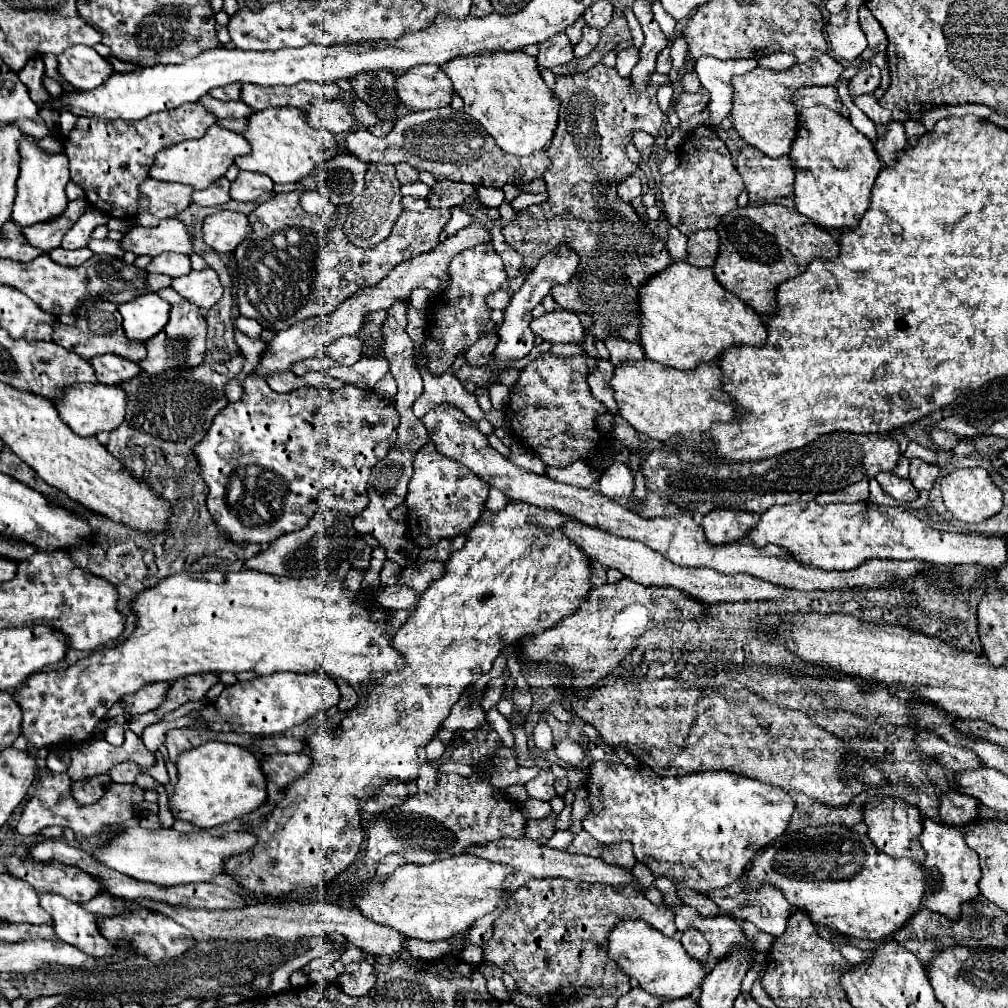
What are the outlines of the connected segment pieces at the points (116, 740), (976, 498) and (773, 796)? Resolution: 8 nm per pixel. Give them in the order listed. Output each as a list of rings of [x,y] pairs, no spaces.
[[[110,726],[106,732],[104,732],[104,740],[114,744],[114,746],[120,746],[124,742],[124,728],[122,726]]]
[[[958,468],[940,486],[946,508],[962,522],[982,522],[1002,508],[1002,490],[984,468]]]
[[[598,760],[590,764],[590,778],[588,778],[588,800],[592,810],[588,812],[588,816],[582,820],[582,826],[588,834],[592,834],[598,842],[602,844],[616,844],[622,840],[632,842],[634,846],[634,856],[636,860],[644,862],[654,874],[662,874],[668,876],[672,882],[684,882],[686,886],[698,890],[698,892],[706,892],[706,890],[714,890],[714,888],[724,888],[728,884],[732,884],[734,880],[738,880],[744,874],[744,868],[752,862],[752,856],[756,852],[760,852],[764,846],[768,846],[774,838],[782,836],[784,830],[788,828],[790,816],[794,814],[794,800],[788,792],[784,792],[782,788],[776,786],[766,786],[760,784],[758,780],[748,780],[746,776],[734,774],[729,771],[701,771],[687,774],[682,777],[664,777],[656,776],[656,772],[652,772],[652,768],[644,768],[644,764],[638,764],[636,768],[628,768],[624,762],[616,760],[616,762],[606,762],[606,760]]]

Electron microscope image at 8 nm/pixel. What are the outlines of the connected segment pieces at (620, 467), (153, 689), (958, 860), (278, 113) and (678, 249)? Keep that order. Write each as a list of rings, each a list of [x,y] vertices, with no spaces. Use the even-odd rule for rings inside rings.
[[[610,462],[599,481],[602,494],[613,498],[616,496],[632,496],[634,490],[634,472],[624,462]]]
[[[170,682],[149,683],[144,688],[140,688],[136,694],[120,698],[119,701],[125,706],[126,716],[144,714],[158,708],[164,702],[170,686]]]
[[[924,818],[922,824],[924,824],[924,830],[920,834],[920,844],[926,850],[924,866],[936,868],[944,876],[940,890],[936,894],[928,896],[924,900],[924,906],[932,912],[938,912],[938,914],[944,914],[944,916],[956,920],[960,916],[960,904],[966,900],[972,900],[978,894],[980,860],[978,860],[976,852],[972,852],[972,848],[968,848],[968,844],[964,842],[960,828],[934,822],[932,818]]]
[[[268,108],[264,112],[254,112],[248,122],[250,128],[244,132],[244,138],[250,142],[252,152],[248,156],[236,158],[234,164],[240,170],[266,174],[276,184],[304,180],[318,164],[340,154],[338,138],[328,130],[312,128],[308,124],[308,112],[300,108]]]
[[[670,228],[668,234],[670,234],[670,238],[668,238],[668,242],[666,242],[666,248],[668,248],[670,256],[672,256],[674,260],[686,260],[686,258],[688,258],[688,252],[686,252],[686,242],[688,242],[688,238],[686,238],[678,228]]]

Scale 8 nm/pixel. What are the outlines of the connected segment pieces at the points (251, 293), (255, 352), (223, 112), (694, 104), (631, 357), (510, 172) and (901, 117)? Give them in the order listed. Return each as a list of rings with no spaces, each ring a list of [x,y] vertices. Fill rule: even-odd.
[[[286,192],[278,194],[272,200],[260,204],[256,210],[250,212],[252,220],[252,236],[242,242],[236,248],[236,262],[238,262],[238,306],[240,314],[260,320],[262,328],[266,330],[284,330],[292,324],[312,318],[312,316],[326,316],[334,312],[348,296],[354,296],[356,292],[376,286],[388,272],[412,256],[420,256],[422,252],[432,250],[438,244],[438,234],[442,232],[442,226],[450,219],[450,213],[445,209],[428,208],[424,212],[410,212],[402,210],[402,214],[396,218],[396,224],[390,232],[390,236],[372,246],[372,248],[358,248],[350,244],[350,240],[344,236],[342,224],[348,206],[336,206],[338,214],[336,218],[324,218],[308,214],[300,206],[300,194],[298,192]]]
[[[235,329],[234,338],[245,357],[244,368],[236,377],[243,383],[246,376],[252,374],[254,368],[256,368],[260,354],[266,347],[266,343],[261,343],[263,342],[262,340],[252,340],[237,329]]]
[[[210,94],[200,98],[200,102],[216,116],[216,118],[248,118],[254,110],[248,108],[242,100],[236,100],[236,102],[220,102],[216,98],[212,98]]]
[[[700,88],[698,92],[690,94],[690,92],[680,92],[680,96],[674,100],[674,110],[678,114],[678,118],[682,122],[688,122],[694,114],[702,112],[708,108],[708,92],[704,88]]]
[[[608,338],[606,346],[608,346],[610,360],[612,360],[614,366],[620,366],[624,362],[646,360],[644,350],[642,350],[640,344],[632,344],[632,342],[626,342],[626,340],[620,340],[620,338]]]
[[[444,106],[428,112],[410,112],[396,120],[394,128],[386,136],[374,136],[368,128],[360,128],[346,136],[348,150],[364,162],[400,164],[408,162],[418,170],[426,170],[436,178],[452,182],[468,182],[474,186],[502,188],[504,184],[524,186],[536,178],[542,178],[548,170],[548,150],[538,150],[530,156],[514,156],[502,152],[494,138],[464,110]]]
[[[862,94],[858,98],[854,98],[854,104],[876,124],[886,124],[886,122],[904,122],[908,120],[910,116],[906,112],[900,112],[900,110],[884,110],[878,100],[874,98],[874,94]]]

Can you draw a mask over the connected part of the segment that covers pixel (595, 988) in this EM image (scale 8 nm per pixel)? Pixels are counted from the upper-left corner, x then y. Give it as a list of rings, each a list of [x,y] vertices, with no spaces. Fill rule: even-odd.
[[[552,878],[552,880],[530,880],[508,896],[506,908],[494,922],[494,936],[482,944],[484,960],[496,964],[508,972],[522,994],[530,996],[614,996],[620,998],[630,990],[628,976],[606,954],[608,932],[620,918],[646,920],[652,928],[660,930],[664,936],[676,934],[674,912],[668,908],[658,908],[644,894],[632,886],[604,886],[604,884],[576,884],[576,880]]]

